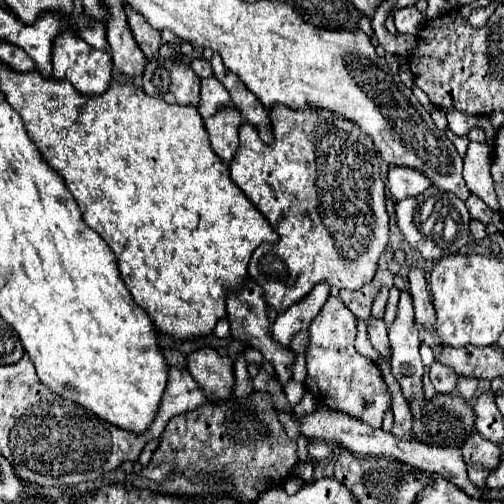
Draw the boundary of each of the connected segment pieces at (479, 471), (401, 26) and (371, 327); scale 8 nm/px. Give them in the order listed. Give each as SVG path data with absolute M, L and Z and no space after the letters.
M470 467L468 469L468 477L476 487L486 487L488 475L490 475L490 469L486 469L486 467Z
M404 7L394 13L394 25L396 25L398 33L418 35L420 27L424 27L424 23L426 23L426 15L420 13L416 7Z
M368 319L368 337L372 341L372 347L380 353L380 355L390 355L390 343L388 343L388 331L382 319Z

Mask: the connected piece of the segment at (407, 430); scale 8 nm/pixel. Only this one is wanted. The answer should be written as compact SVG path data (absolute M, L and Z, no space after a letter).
M380 356L377 364L391 394L394 416L394 425L391 433L396 435L399 439L414 439L414 434L412 433L413 419L409 404L404 398L398 382L392 374L390 360L389 358Z

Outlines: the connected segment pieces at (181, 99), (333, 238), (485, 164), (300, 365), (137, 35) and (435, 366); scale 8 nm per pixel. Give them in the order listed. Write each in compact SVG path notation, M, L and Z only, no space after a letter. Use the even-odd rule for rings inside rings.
M154 59L146 63L142 87L148 95L160 97L160 87L168 87L180 105L200 105L200 79L196 73L176 61L170 59Z
M218 53L212 57L212 69L214 77L228 89L234 107L242 113L244 121L250 123L242 123L240 127L240 147L234 155L234 161L230 163L232 181L244 191L244 195L258 207L258 211L268 219L268 223L274 225L280 235L278 243L262 243L254 251L248 265L248 275L264 289L266 303L278 313L282 313L290 305L304 299L312 291L312 287L322 281L328 285L336 285L338 289L360 289L370 283L378 269L378 259L388 243L384 183L380 181L380 163L372 141L368 141L368 137L346 119L316 115L316 111L294 111L286 105L274 105L268 115L268 109L256 99L252 91L248 91L248 87L244 87L240 77L232 71L226 71ZM318 171L326 171L324 219L320 215L320 197L316 185Z
M470 141L468 153L464 157L464 179L468 189L476 197L480 197L490 209L500 213L500 205L490 177L490 153L492 153L492 147L488 143Z
M294 353L294 365L293 365L293 377L296 381L304 383L306 379L306 359L302 355L296 355Z
M136 11L128 13L128 25L130 25L130 31L132 31L138 47L144 51L144 55L154 57L158 53L158 47L162 45L160 31L156 31L152 25L148 25L148 21L142 19L140 13L136 13Z
M434 361L428 367L428 377L430 377L436 393L452 393L456 389L458 375L450 367L446 367L446 365L438 363L438 361Z

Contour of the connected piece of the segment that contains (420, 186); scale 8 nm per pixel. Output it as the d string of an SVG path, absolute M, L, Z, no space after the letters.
M392 167L388 171L388 185L390 195L394 201L402 201L406 197L416 197L424 189L430 187L430 181L420 175L416 169L404 169L404 167Z

